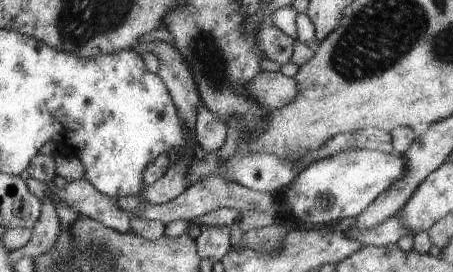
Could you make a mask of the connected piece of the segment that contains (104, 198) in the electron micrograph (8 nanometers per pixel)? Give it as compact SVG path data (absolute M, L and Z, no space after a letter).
M24 175L24 178L27 188L41 201L49 198L55 204L56 200L60 200L78 215L93 219L105 228L121 234L131 233L130 217L116 205L116 199L96 191L86 180L79 179L70 183L56 181L53 194L44 182L36 181L28 175Z

